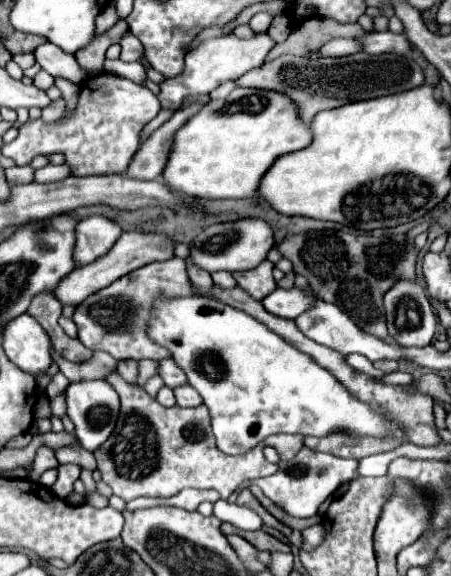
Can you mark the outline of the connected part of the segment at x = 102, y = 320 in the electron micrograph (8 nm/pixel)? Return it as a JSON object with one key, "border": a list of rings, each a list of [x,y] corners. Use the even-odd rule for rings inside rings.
{"border":[[[170,258],[164,262],[152,262],[146,264],[110,286],[98,290],[96,294],[88,296],[82,304],[76,306],[76,312],[72,320],[78,326],[78,338],[80,342],[90,350],[104,350],[116,360],[162,360],[168,358],[168,350],[160,348],[158,344],[152,344],[146,336],[146,322],[150,316],[150,308],[154,298],[160,298],[160,292],[164,298],[176,298],[176,296],[190,296],[194,294],[190,278],[186,274],[186,264],[182,258]]]}

